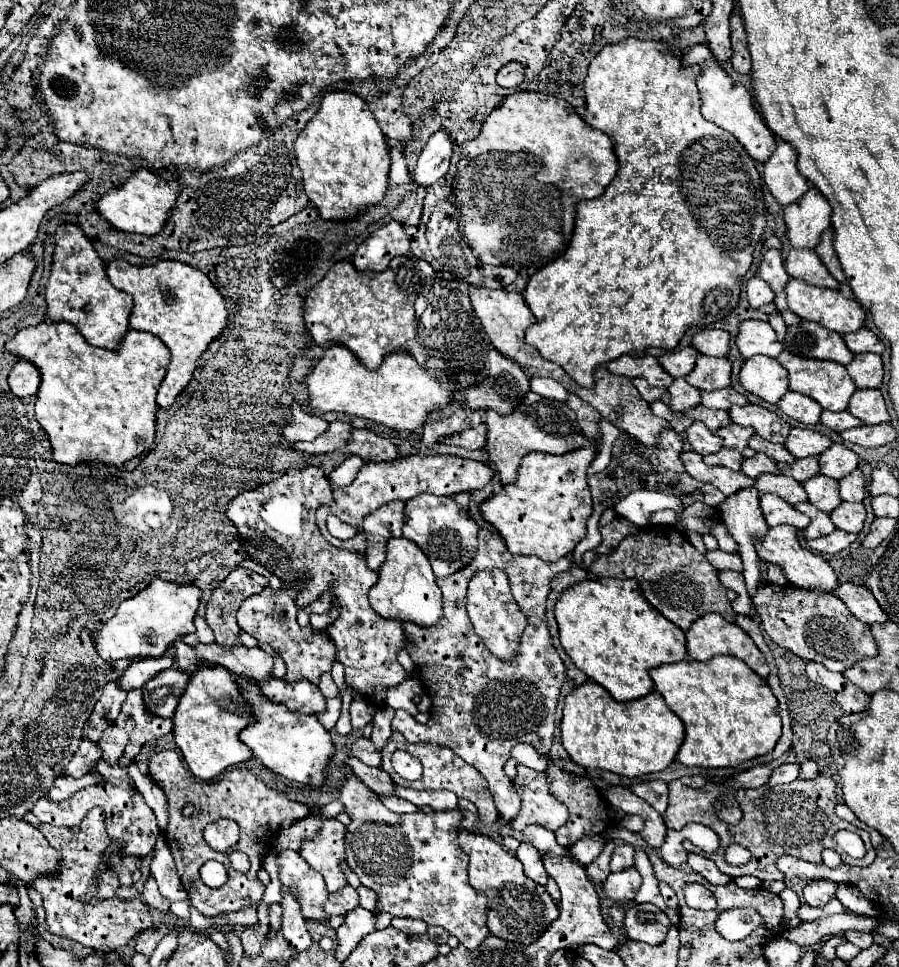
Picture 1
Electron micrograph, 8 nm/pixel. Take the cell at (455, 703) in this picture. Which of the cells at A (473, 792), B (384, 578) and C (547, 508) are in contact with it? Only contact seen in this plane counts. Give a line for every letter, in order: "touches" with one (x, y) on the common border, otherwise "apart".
A: touches (461, 758)
B: touches (441, 606)
C: touches (527, 555)

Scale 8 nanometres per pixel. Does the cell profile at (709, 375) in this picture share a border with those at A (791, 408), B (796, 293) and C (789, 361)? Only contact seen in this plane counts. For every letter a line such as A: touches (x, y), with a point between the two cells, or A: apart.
A: apart
B: apart
C: apart

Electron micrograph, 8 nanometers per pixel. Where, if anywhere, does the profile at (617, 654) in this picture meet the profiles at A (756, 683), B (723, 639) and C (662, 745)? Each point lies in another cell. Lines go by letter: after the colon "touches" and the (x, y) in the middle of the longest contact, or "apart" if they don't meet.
A: touches (660, 666)
B: touches (685, 644)
C: touches (614, 698)

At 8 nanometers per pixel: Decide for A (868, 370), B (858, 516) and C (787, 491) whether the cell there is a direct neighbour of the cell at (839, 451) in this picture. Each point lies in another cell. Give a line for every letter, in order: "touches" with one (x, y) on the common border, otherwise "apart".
A: apart
B: apart
C: apart

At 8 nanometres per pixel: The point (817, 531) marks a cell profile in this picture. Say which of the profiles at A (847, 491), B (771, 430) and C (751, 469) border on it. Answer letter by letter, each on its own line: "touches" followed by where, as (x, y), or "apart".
A: apart
B: apart
C: apart

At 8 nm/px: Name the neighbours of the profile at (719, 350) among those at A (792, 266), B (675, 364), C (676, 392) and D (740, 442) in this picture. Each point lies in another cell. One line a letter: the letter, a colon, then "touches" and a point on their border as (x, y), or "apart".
A: apart
B: touches (695, 349)
C: apart
D: apart

